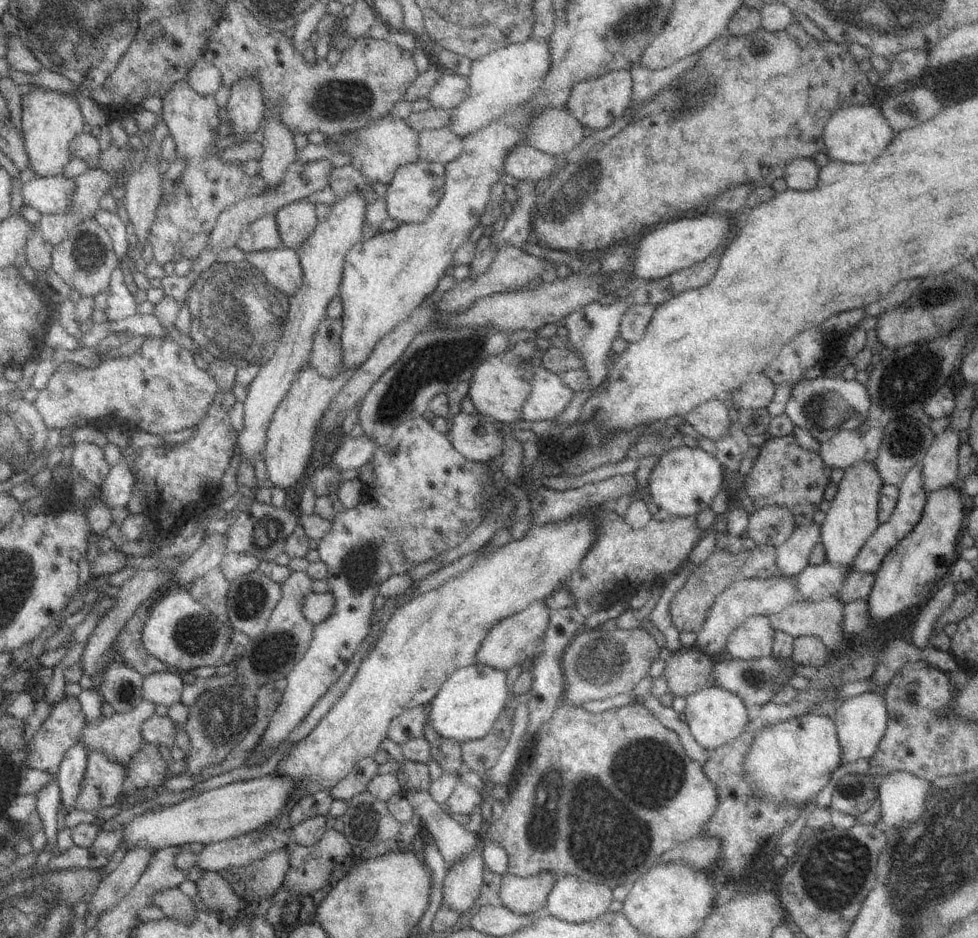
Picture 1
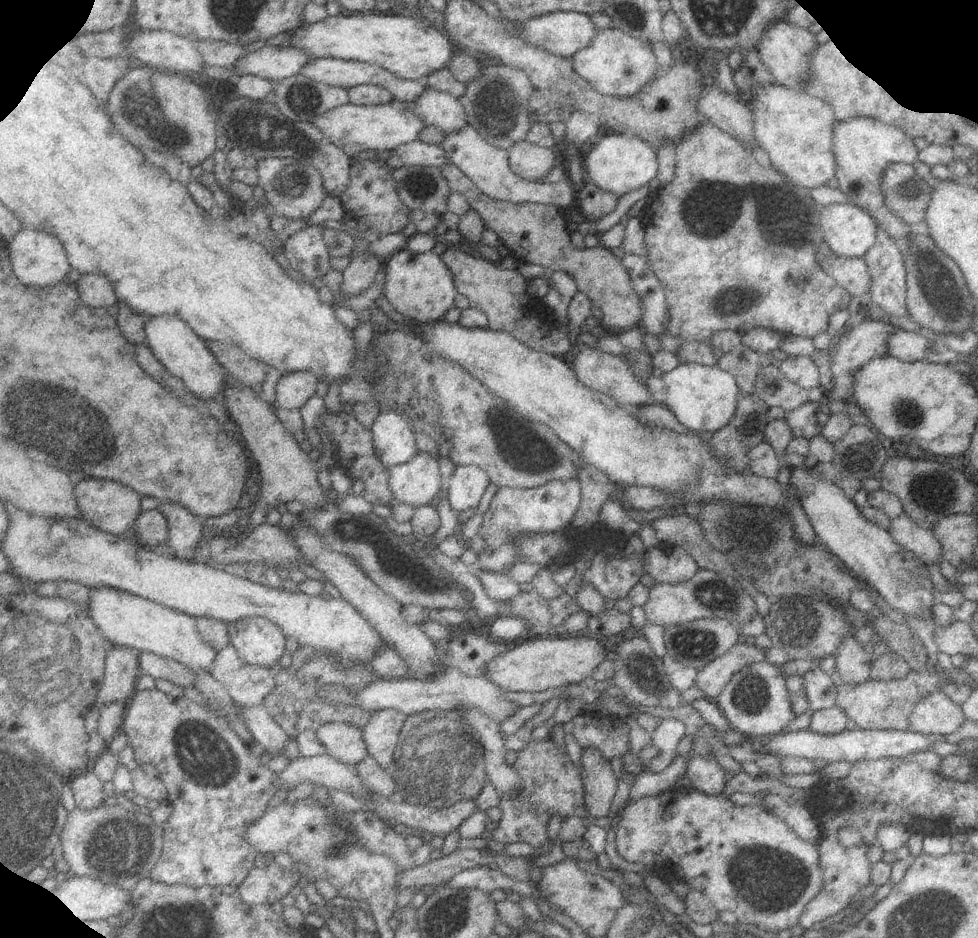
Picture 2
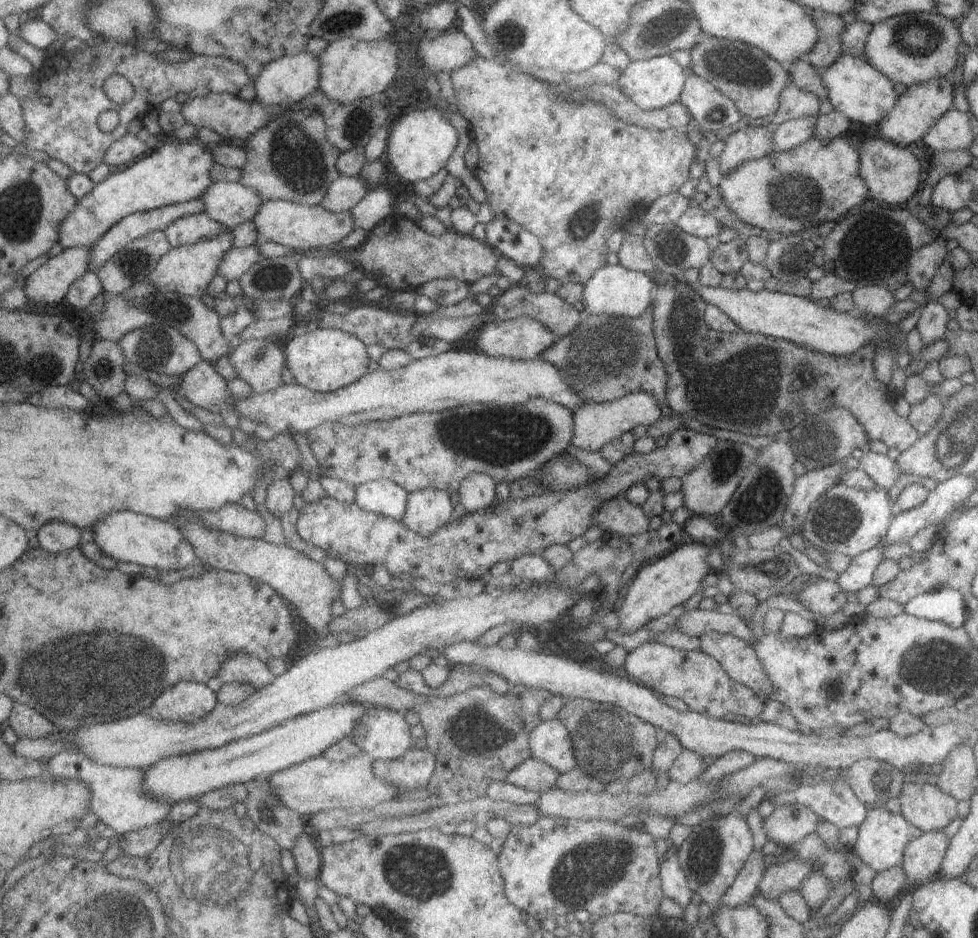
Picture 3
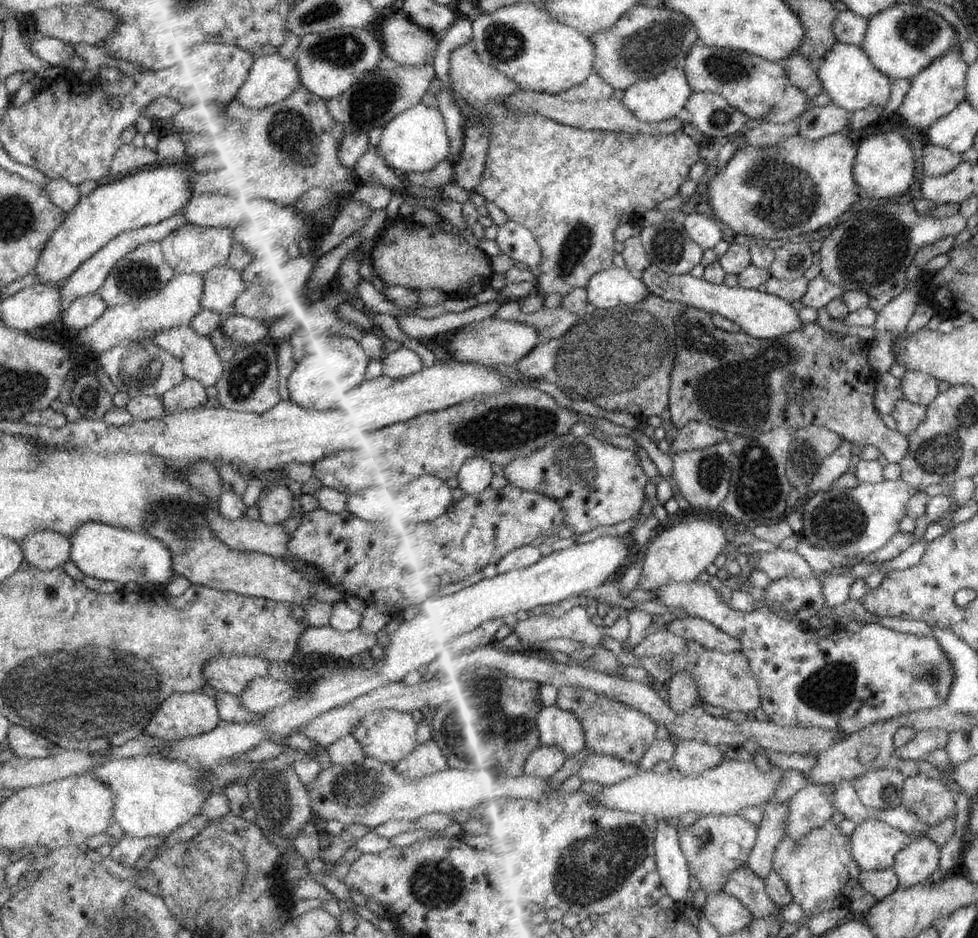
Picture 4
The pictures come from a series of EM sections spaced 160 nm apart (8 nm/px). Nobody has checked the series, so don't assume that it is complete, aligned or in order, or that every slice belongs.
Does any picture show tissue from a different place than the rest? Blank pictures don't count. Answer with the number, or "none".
none

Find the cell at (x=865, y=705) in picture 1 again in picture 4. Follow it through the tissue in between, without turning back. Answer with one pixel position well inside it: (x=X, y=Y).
(x=273, y=78)

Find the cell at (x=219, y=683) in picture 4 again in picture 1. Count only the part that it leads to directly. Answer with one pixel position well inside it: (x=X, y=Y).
(x=521, y=163)

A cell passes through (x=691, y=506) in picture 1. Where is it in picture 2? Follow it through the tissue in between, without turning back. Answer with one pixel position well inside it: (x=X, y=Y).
(x=420, y=287)

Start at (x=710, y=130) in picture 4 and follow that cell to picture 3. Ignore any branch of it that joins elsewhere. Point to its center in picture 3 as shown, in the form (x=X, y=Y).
(x=710, y=110)

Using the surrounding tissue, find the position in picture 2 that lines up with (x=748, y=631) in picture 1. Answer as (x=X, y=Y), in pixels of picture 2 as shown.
(x=540, y=168)

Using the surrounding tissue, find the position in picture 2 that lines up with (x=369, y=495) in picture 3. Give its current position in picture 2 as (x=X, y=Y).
(x=375, y=425)

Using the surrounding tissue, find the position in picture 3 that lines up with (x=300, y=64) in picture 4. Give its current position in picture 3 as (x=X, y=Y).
(x=303, y=81)

